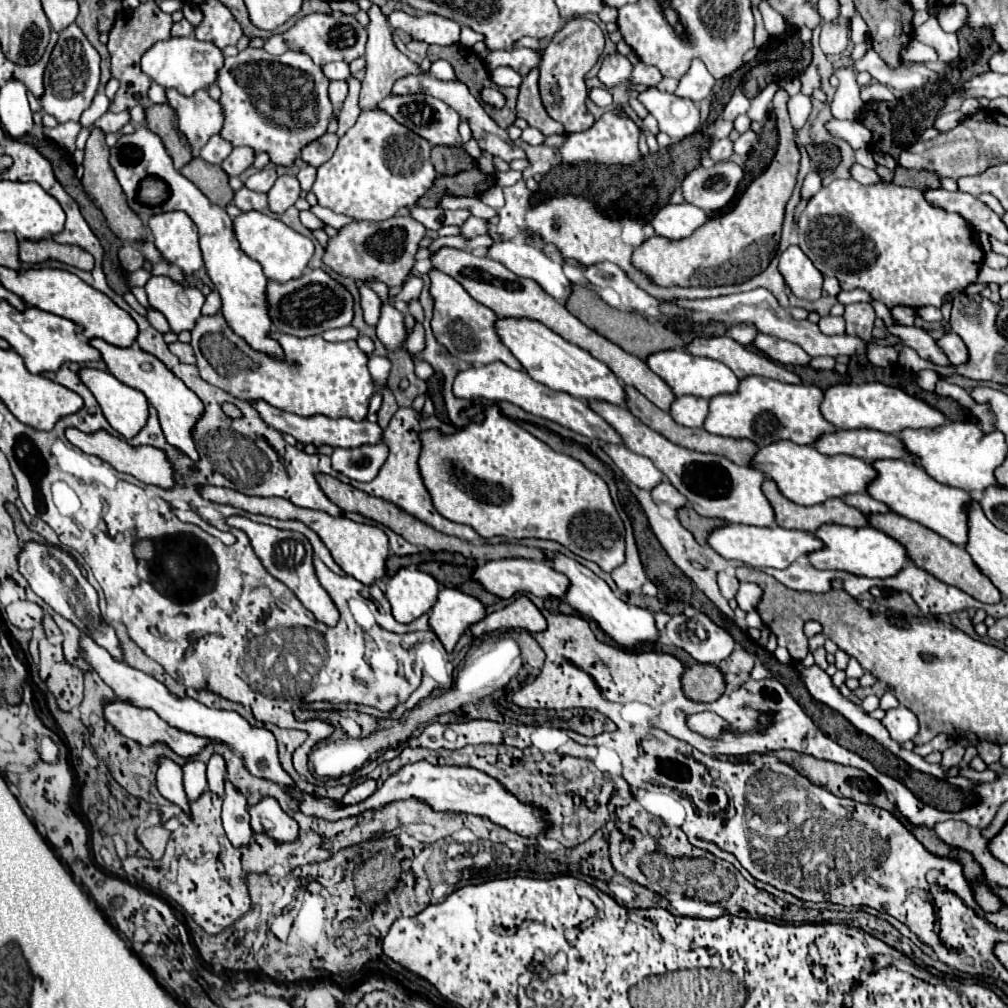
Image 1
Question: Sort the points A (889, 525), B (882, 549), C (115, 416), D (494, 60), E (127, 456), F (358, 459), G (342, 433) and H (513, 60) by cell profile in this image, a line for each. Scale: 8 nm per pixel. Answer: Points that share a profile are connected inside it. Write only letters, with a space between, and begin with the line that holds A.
A
B
C
D H
E
F
G

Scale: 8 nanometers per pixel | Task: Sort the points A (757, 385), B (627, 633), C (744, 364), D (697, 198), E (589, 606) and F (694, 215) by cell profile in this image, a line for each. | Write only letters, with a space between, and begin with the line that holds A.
A
B E
C
D
F

